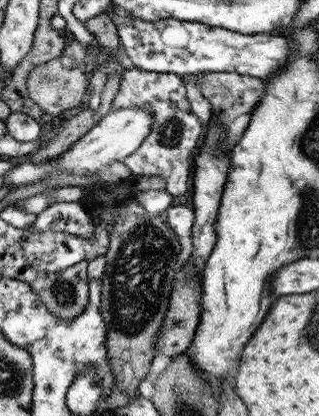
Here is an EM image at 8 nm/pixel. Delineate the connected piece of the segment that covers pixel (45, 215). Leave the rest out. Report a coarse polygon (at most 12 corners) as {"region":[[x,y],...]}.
{"region":[[59,202],[36,215],[39,231],[93,239],[85,202]]}

